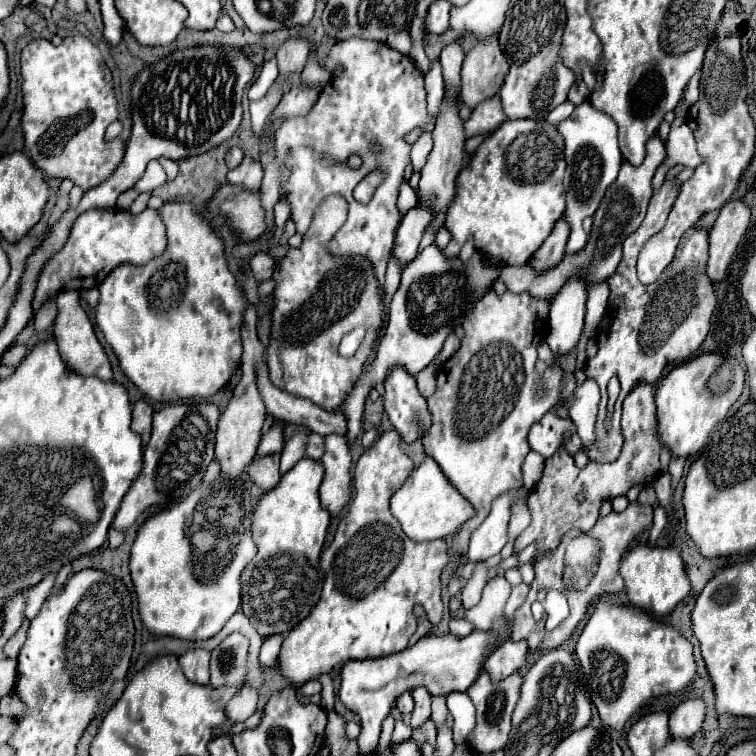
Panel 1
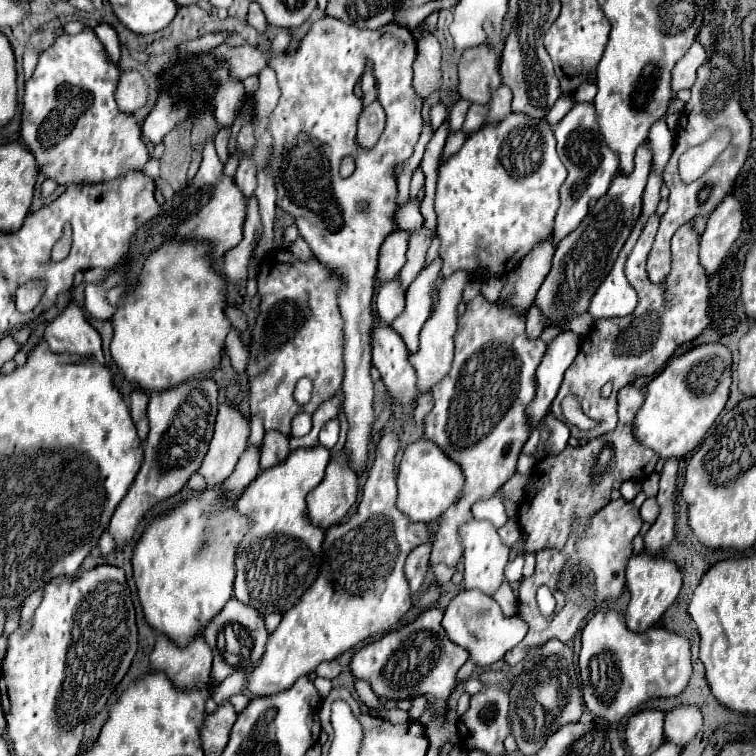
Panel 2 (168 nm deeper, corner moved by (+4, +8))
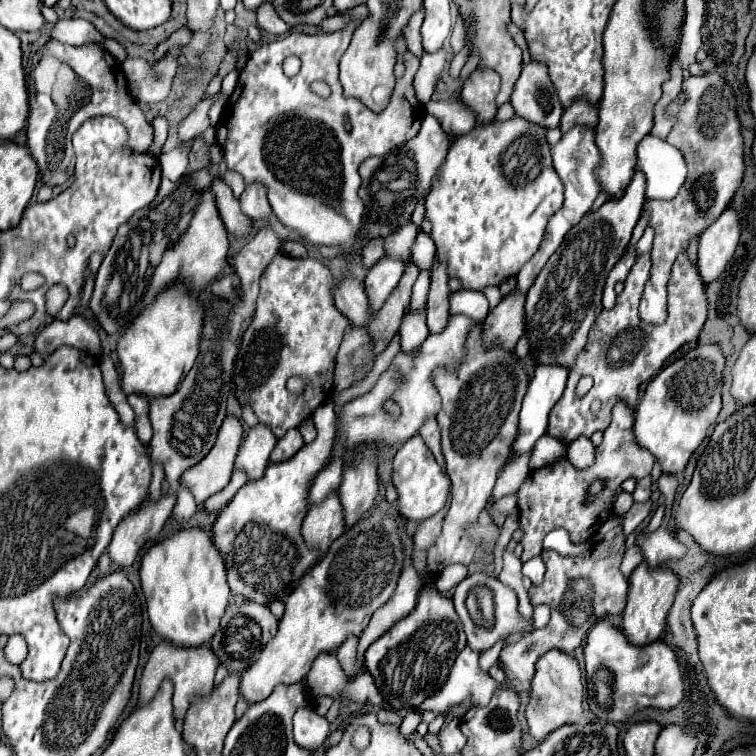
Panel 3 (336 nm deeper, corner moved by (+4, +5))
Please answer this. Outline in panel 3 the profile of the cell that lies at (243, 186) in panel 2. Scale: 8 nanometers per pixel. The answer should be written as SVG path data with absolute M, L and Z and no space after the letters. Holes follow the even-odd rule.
M258 182L246 184L244 194L240 196L240 204L242 204L242 212L252 220L262 220L272 214L266 198L266 188Z

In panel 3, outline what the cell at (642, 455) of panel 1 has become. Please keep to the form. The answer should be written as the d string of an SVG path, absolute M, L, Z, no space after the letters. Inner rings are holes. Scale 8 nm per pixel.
M620 400L620 402L616 402L616 406L612 410L612 422L604 430L604 440L596 448L596 460L594 460L594 464L590 468L578 470L566 458L562 458L562 460L558 460L554 464L548 464L544 468L538 468L538 470L534 470L534 472L528 474L526 482L518 490L520 528L524 532L524 538L522 538L522 546L524 546L522 562L538 556L542 552L542 540L544 540L544 536L548 532L556 530L556 528L566 528L570 532L570 540L572 542L584 542L584 540L592 538L592 534L612 516L612 496L620 488L620 484L624 480L628 480L628 478L640 480L640 478L644 478L644 476L650 474L652 464L654 464L654 456L646 448L640 448L636 444L636 438L634 438L634 432L632 432L632 424L634 424L634 410L626 402Z

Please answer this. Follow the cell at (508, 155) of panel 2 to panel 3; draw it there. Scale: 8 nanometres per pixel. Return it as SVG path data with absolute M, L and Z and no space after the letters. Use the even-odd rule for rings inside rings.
M514 116L506 122L478 124L472 132L454 138L424 206L426 218L432 222L430 236L446 260L448 276L458 278L464 288L482 290L518 276L520 268L540 248L546 224L562 208L562 202L564 190L552 166L546 128Z

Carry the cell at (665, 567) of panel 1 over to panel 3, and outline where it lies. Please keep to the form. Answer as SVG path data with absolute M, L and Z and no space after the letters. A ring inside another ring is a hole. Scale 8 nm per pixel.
M642 562L630 574L628 582L630 582L628 604L622 612L622 630L624 630L626 638L636 646L644 646L644 644L660 640L662 632L666 628L666 614L672 608L680 578L668 568L660 568L660 566L650 568L650 566L646 566L646 562Z

